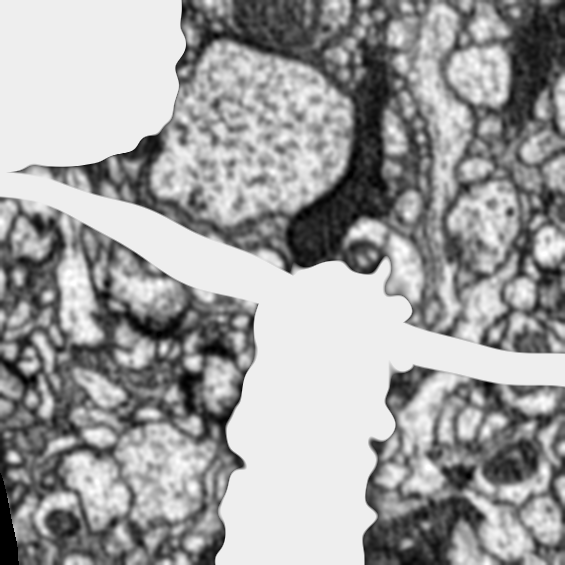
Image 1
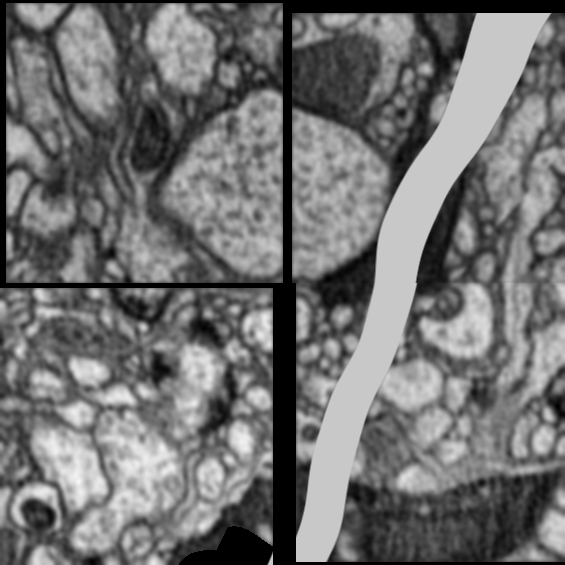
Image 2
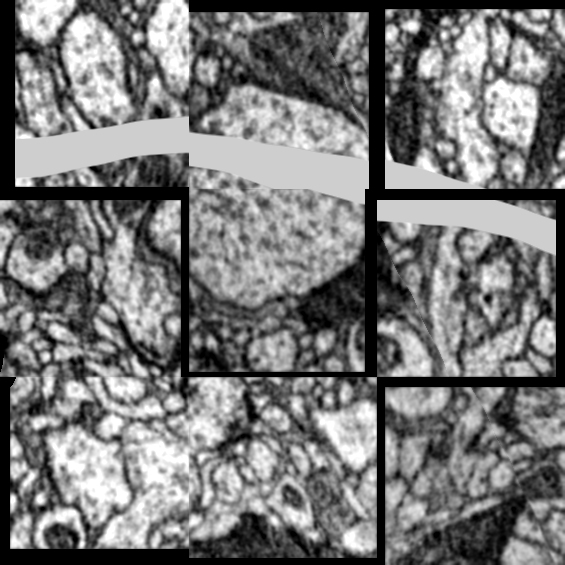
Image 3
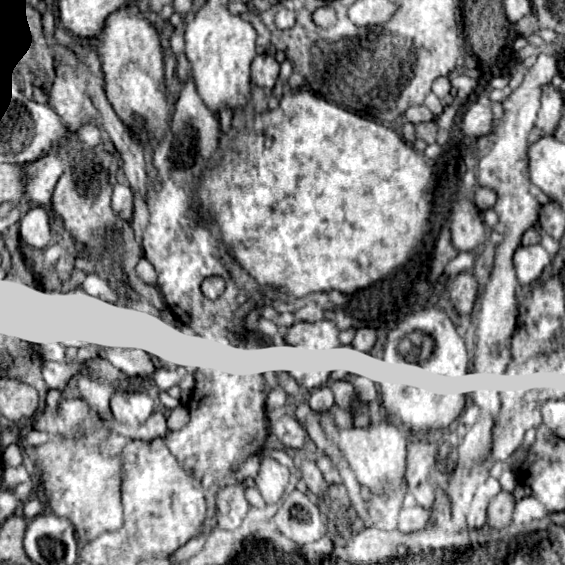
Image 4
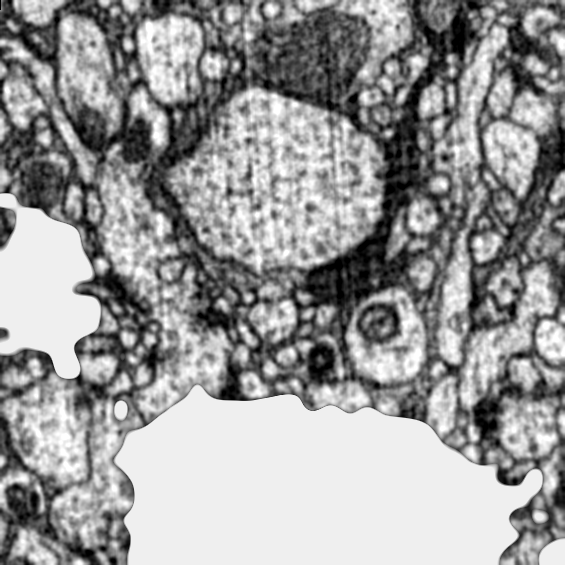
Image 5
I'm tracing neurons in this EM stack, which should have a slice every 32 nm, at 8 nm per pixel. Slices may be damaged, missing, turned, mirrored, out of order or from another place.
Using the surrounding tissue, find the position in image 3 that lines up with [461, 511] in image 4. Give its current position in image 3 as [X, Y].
[462, 488]

